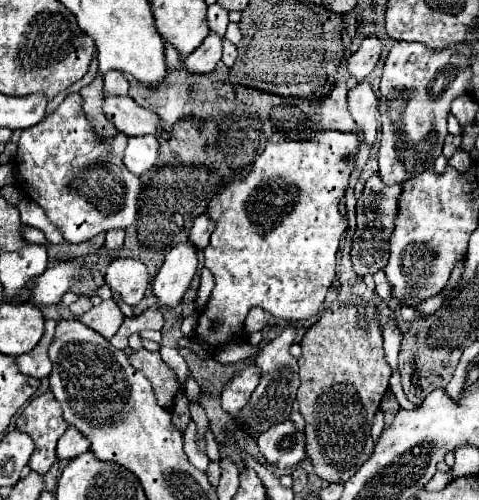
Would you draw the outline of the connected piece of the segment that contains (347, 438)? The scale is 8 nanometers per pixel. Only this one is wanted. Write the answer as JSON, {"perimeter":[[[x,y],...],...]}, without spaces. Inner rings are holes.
{"perimeter":[[[371,300],[367,302],[365,314],[369,318],[367,326],[357,320],[355,308],[331,306],[321,314],[321,320],[307,330],[305,342],[301,342],[301,386],[297,402],[307,422],[307,456],[315,466],[315,474],[327,482],[345,482],[347,476],[355,474],[355,468],[371,456],[373,418],[389,388],[391,368],[385,362],[383,336]]]}

